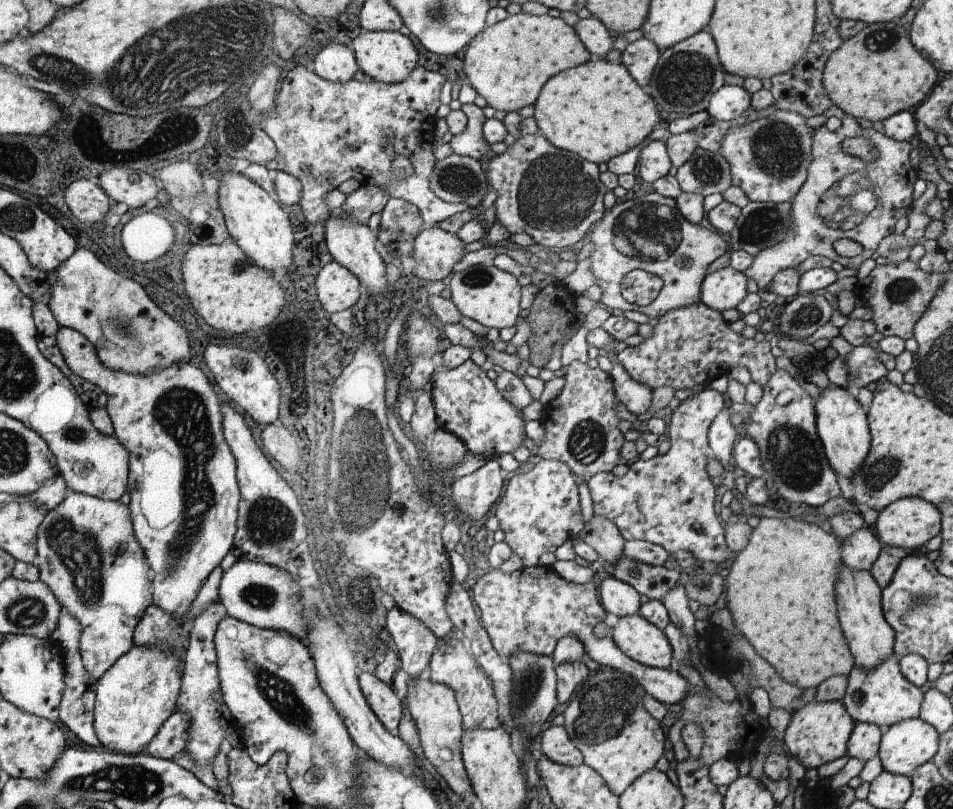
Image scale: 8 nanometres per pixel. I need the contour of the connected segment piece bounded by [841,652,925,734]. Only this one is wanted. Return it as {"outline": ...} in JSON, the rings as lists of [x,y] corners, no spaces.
{"outline":[[[894,652],[875,667],[854,666],[847,677],[848,684],[841,701],[856,723],[877,724],[884,734],[894,723],[919,717],[925,689],[912,684],[902,674]]]}

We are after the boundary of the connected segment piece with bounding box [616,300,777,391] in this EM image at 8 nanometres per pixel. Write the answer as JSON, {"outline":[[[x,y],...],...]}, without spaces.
{"outline":[[[700,300],[693,305],[671,310],[664,317],[660,317],[652,336],[645,338],[638,346],[629,346],[617,352],[616,358],[638,384],[649,386],[652,391],[659,386],[671,386],[676,391],[692,388],[697,384],[710,384],[715,378],[728,375],[730,368],[735,364],[745,365],[750,371],[751,380],[763,388],[769,381],[770,375],[777,369],[775,357],[770,349],[770,341],[756,342],[756,340],[742,338],[740,334],[734,334],[724,313],[711,309]]]}

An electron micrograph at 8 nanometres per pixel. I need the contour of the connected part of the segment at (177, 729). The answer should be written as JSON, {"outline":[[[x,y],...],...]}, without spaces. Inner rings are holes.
{"outline":[[[176,709],[169,720],[161,726],[156,738],[147,746],[146,753],[161,759],[176,756],[189,742],[190,724],[191,718],[183,710]]]}

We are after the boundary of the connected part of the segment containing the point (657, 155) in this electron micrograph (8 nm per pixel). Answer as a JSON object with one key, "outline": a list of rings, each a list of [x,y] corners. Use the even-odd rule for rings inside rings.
{"outline":[[[655,138],[641,148],[637,161],[640,178],[652,183],[666,176],[673,165],[667,151],[667,144]]]}

